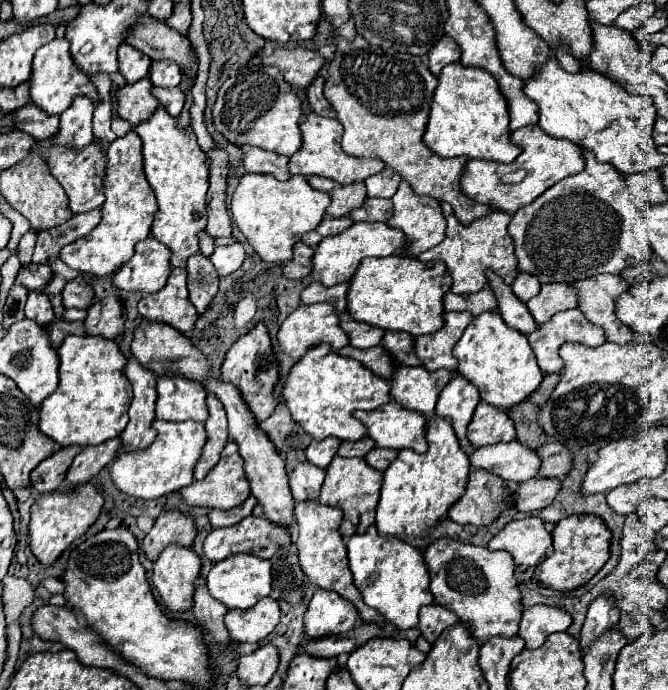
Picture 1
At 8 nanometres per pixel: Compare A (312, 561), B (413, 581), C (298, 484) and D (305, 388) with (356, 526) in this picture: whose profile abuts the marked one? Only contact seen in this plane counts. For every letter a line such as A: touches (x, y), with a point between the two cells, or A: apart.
A: touches (342, 516)
B: touches (360, 533)
C: touches (321, 484)
D: touches (331, 460)

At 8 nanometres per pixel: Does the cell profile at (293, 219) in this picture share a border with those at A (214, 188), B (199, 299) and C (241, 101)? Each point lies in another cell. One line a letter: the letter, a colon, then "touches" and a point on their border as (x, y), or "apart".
A: touches (230, 215)
B: apart
C: touches (271, 175)

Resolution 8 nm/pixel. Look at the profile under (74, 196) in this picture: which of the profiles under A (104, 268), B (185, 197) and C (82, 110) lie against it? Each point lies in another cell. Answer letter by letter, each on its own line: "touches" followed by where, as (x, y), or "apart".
A: touches (104, 177)
B: apart
C: touches (64, 145)

